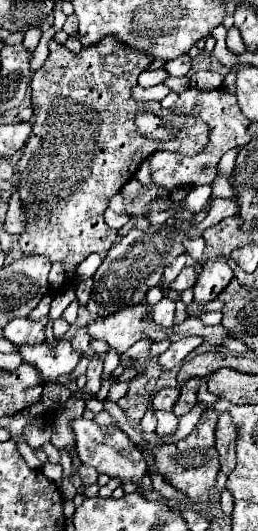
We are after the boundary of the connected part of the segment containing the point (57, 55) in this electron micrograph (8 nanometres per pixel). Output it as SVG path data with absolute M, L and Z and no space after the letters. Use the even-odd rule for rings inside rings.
M106 36L106 40L90 44L90 48L82 48L80 52L70 52L64 44L50 40L48 50L50 54L44 66L32 74L30 82L34 124L22 150L22 158L16 164L16 186L22 198L22 208L28 216L28 228L26 234L20 236L20 246L26 254L42 254L50 258L52 270L48 282L50 288L60 294L72 286L74 270L88 254L94 250L108 252L116 242L118 232L104 222L104 210L108 208L110 198L136 174L142 160L158 150L166 150L166 142L146 140L136 132L136 110L158 110L158 116L164 120L170 120L172 112L164 110L158 102L142 104L132 98L132 88L138 84L138 76L154 62L146 52L126 48L126 44L118 44L114 36Z

